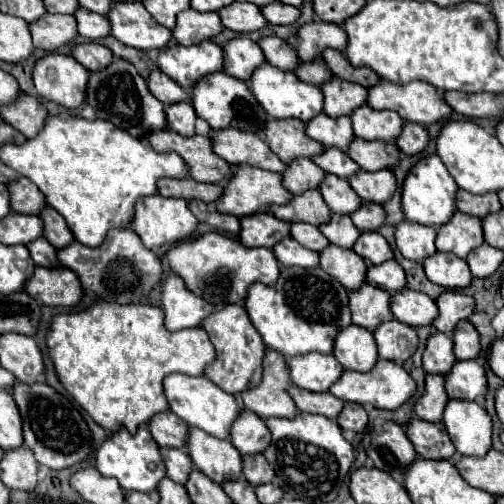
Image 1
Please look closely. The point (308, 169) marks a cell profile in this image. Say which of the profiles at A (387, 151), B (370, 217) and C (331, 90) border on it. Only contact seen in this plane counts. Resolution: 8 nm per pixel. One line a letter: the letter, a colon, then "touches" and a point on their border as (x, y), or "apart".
A: apart
B: apart
C: apart

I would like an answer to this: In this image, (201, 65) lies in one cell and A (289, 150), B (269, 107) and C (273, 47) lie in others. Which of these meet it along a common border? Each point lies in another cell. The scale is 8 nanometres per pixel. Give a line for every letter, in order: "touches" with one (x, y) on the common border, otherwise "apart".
A: apart
B: apart
C: apart

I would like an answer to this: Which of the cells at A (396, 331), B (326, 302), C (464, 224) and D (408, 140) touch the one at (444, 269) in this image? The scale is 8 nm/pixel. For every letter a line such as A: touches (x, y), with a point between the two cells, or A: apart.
A: apart
B: apart
C: touches (451, 253)
D: apart

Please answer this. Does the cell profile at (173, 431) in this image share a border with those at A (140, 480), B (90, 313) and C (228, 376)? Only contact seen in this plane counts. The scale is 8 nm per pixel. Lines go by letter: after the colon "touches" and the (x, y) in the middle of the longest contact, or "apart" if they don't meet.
A: touches (151, 436)
B: touches (155, 414)
C: apart

